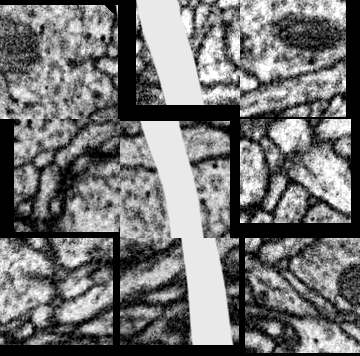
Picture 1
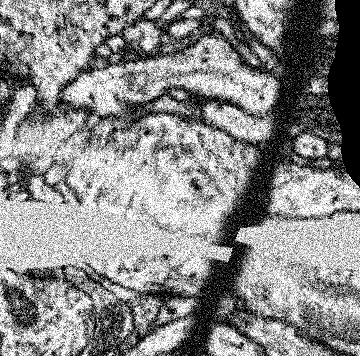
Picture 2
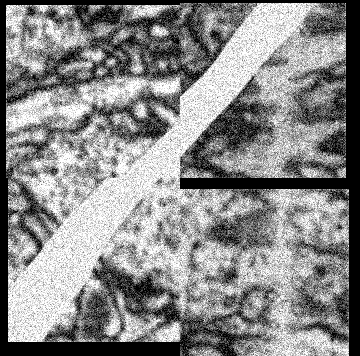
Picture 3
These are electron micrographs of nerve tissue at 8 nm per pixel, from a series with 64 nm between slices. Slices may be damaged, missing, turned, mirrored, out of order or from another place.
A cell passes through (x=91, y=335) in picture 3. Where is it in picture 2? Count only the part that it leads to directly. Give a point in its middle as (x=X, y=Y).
(x=113, y=322)

